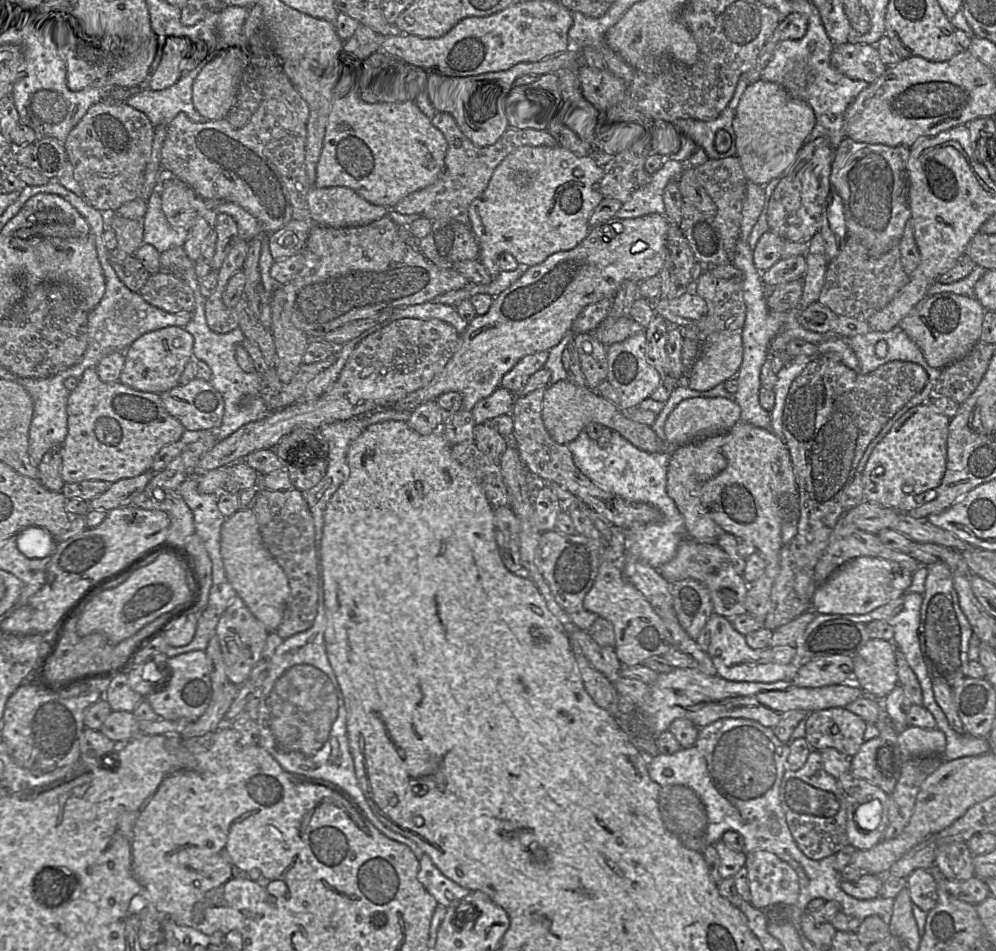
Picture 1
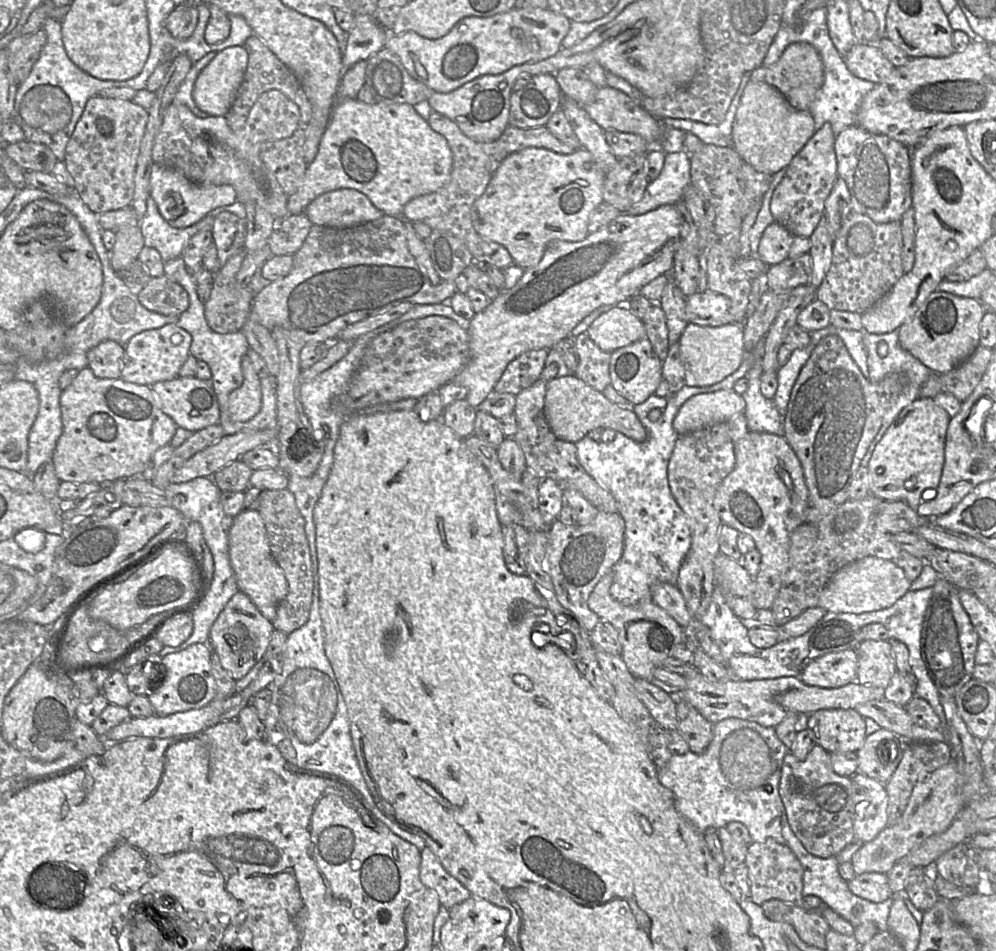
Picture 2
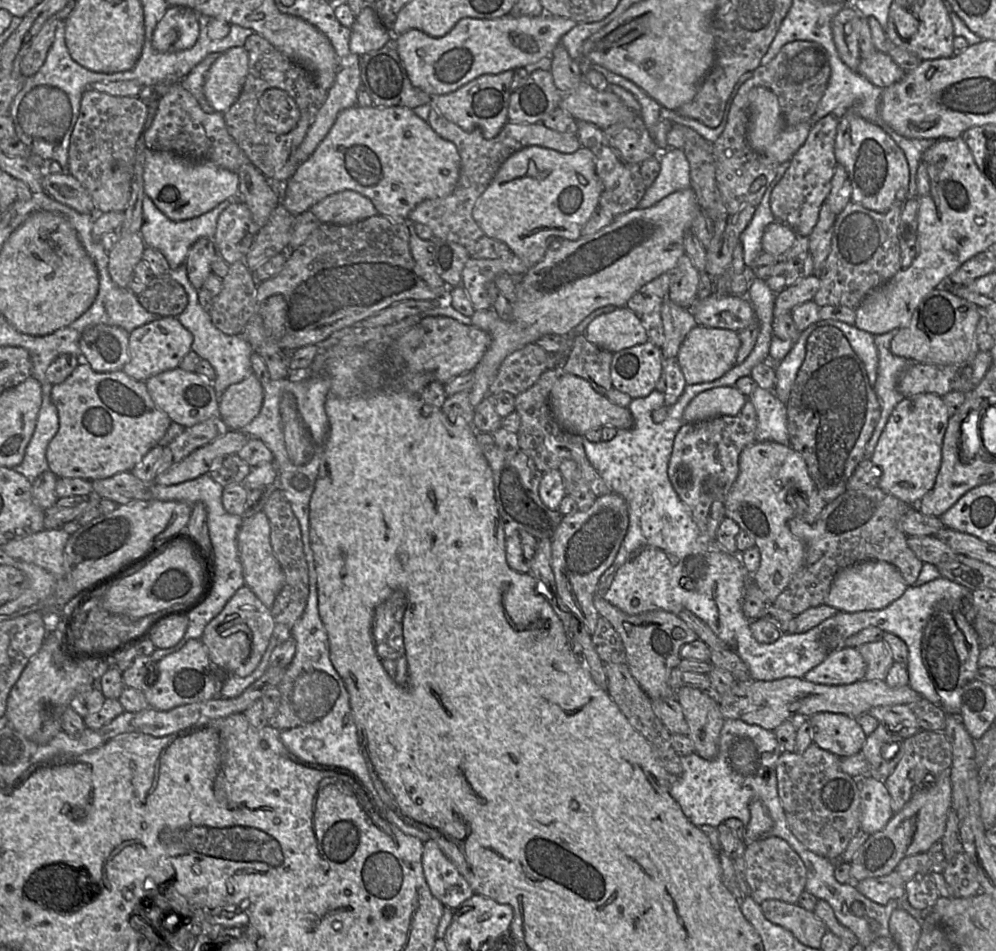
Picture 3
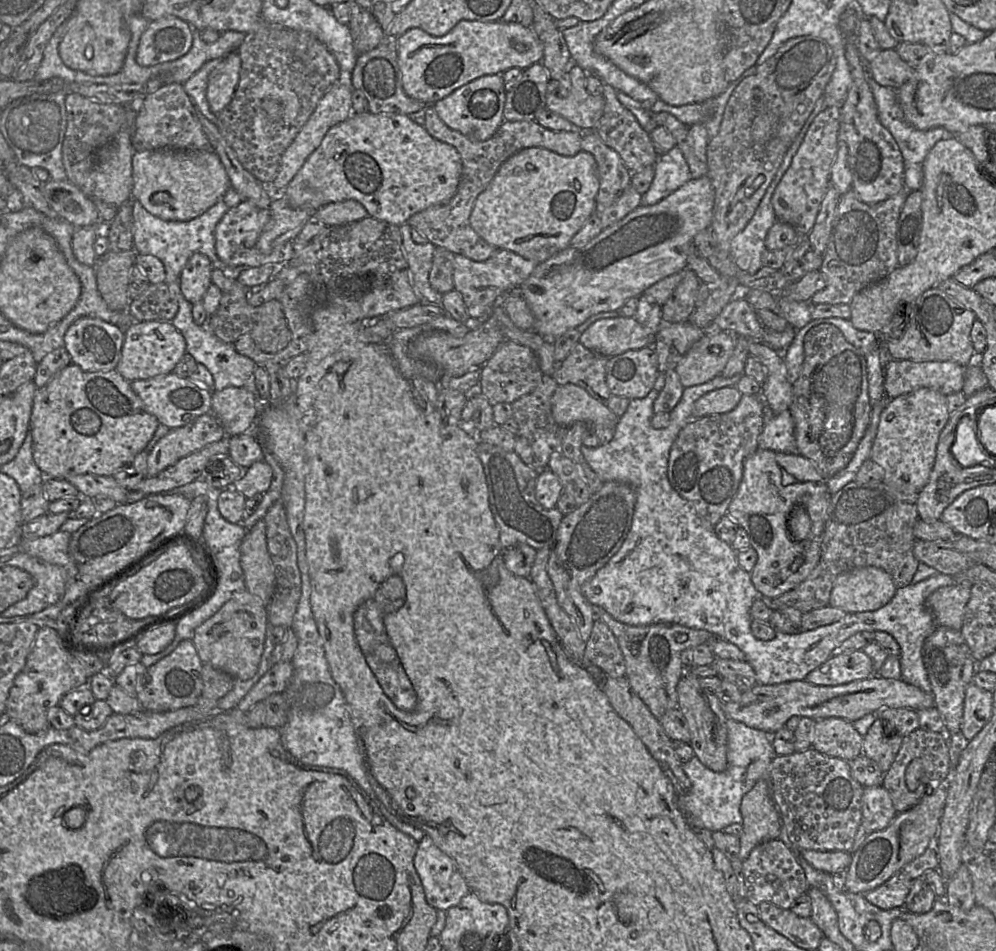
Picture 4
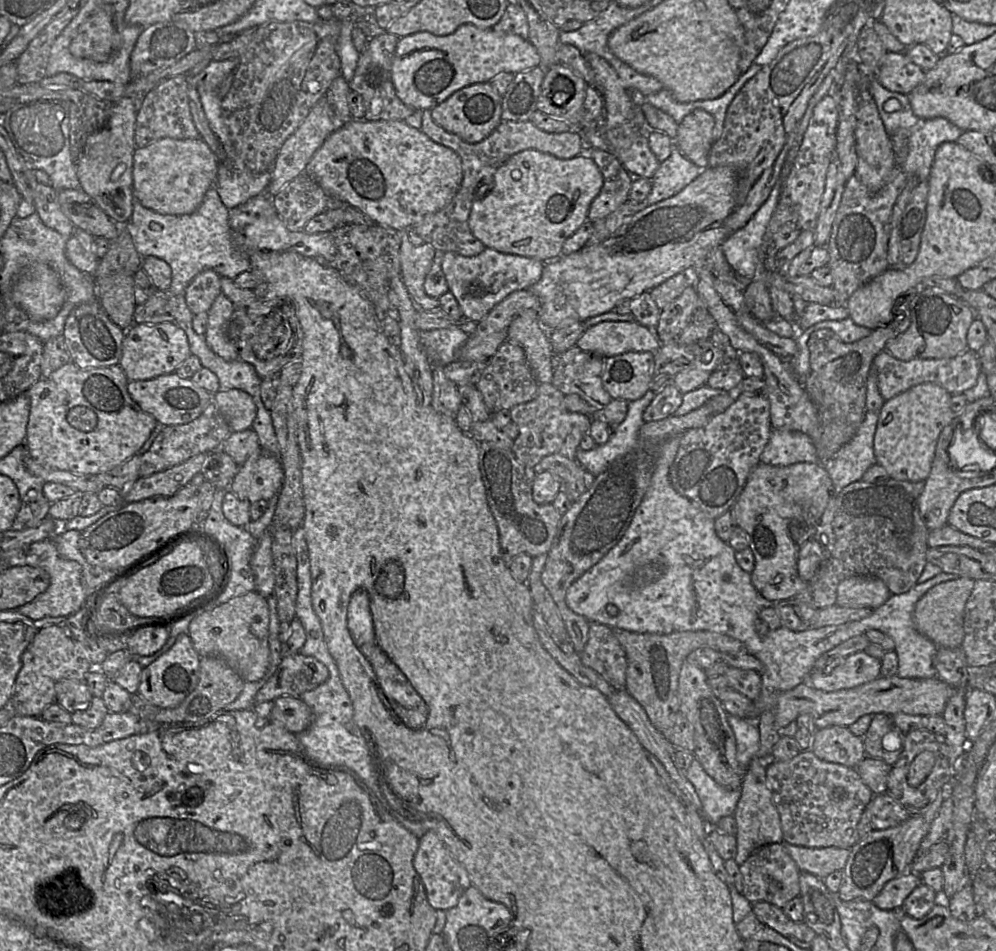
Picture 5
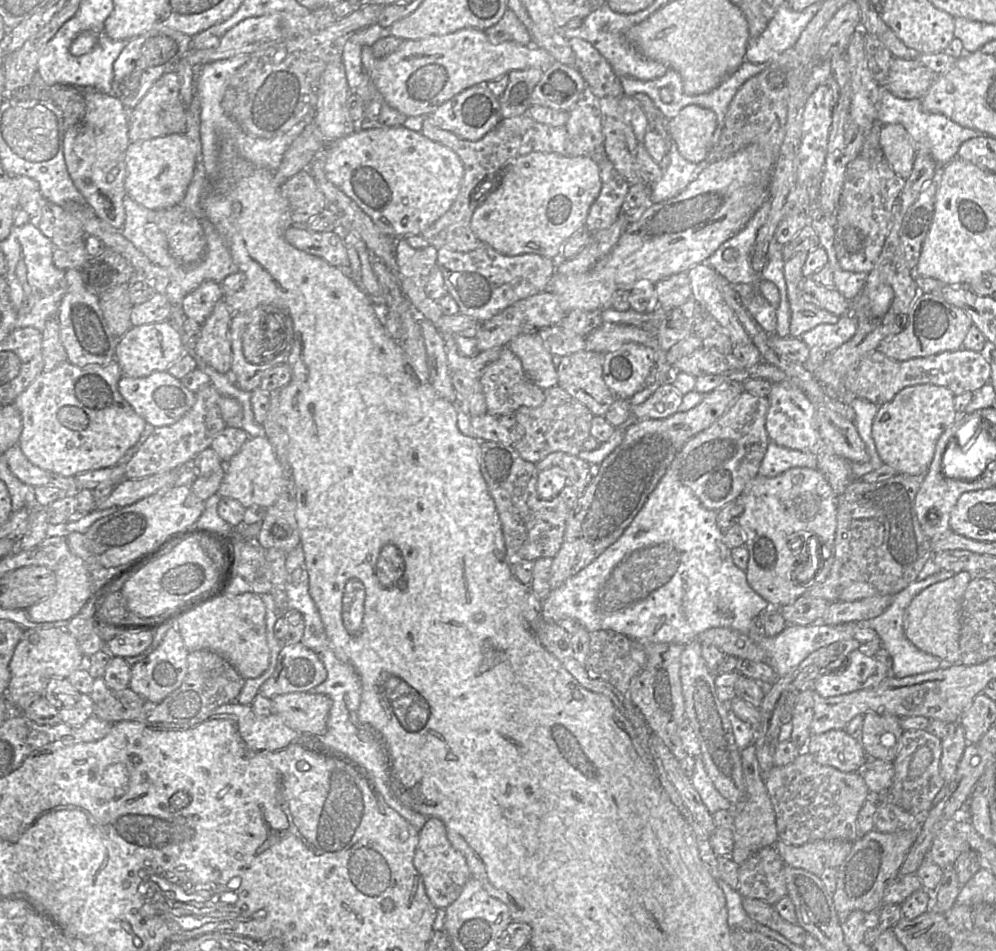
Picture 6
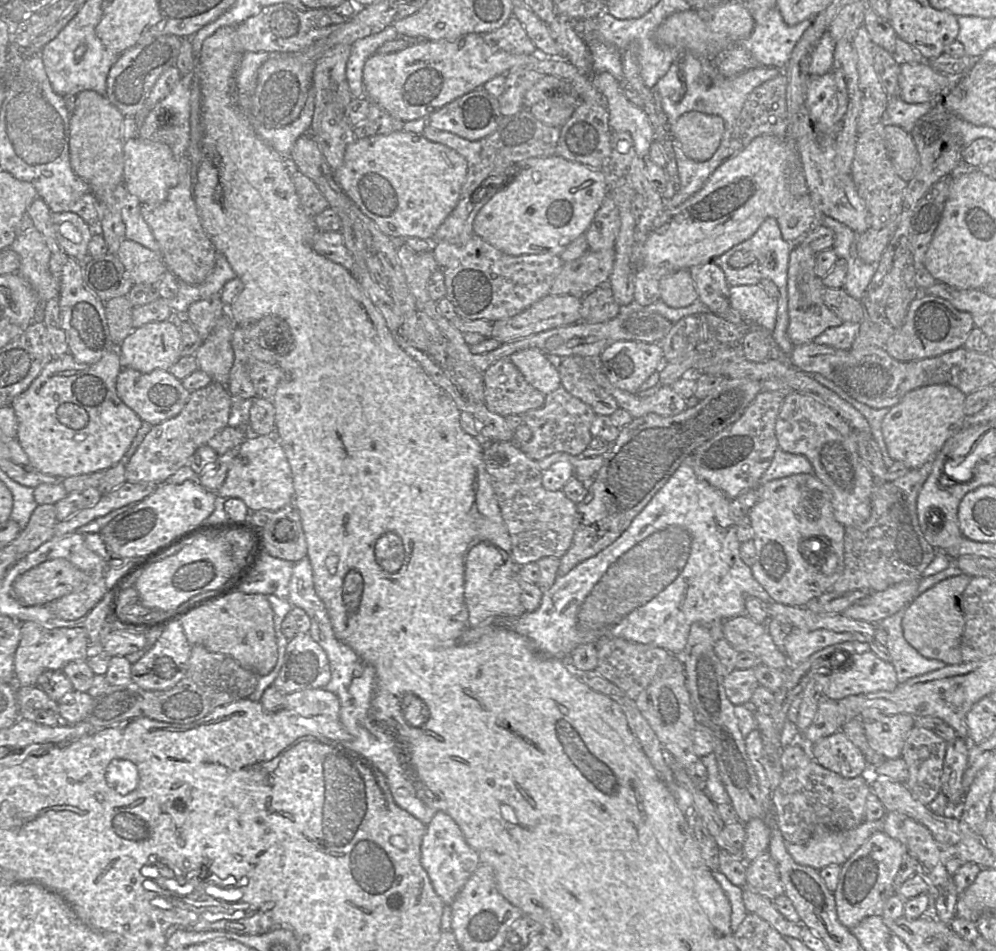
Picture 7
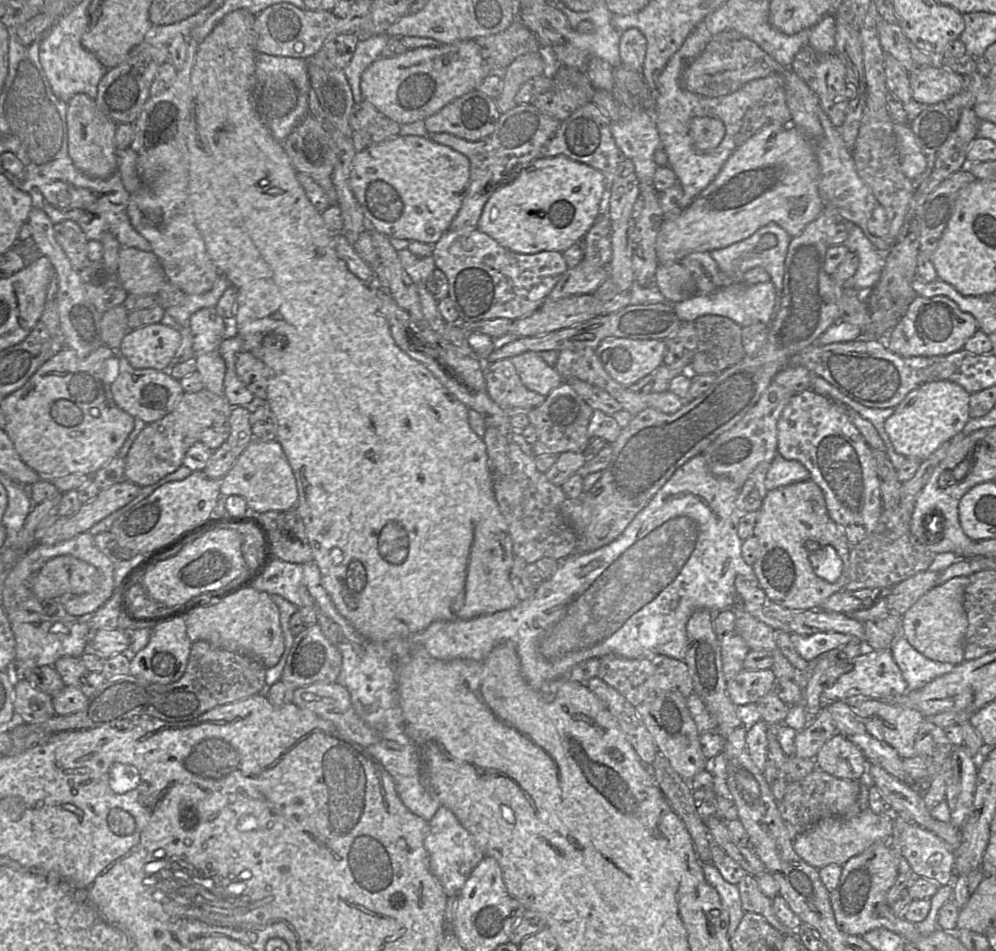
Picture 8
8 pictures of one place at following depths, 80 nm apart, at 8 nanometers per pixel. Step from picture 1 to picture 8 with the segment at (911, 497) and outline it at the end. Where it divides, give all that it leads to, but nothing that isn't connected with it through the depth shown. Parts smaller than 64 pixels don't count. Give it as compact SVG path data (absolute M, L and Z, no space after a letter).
M933 381L920 385L894 408L884 428L894 450L905 457L926 460L944 442L958 435L970 419L970 394L960 385L947 381Z

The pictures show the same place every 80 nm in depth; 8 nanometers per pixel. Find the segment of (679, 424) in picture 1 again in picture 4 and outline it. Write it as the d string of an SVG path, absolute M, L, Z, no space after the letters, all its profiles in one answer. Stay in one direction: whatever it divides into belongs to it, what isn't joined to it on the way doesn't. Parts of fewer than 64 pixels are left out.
M735 386L710 391L694 403L692 419L730 412L738 405L741 397L742 394Z

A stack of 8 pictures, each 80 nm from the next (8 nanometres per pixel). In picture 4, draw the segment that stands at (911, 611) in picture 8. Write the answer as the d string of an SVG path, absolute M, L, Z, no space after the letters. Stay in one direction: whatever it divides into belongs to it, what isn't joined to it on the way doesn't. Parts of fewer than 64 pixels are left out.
M955 583L938 588L926 598L925 607L937 626L961 630L971 587L970 584Z

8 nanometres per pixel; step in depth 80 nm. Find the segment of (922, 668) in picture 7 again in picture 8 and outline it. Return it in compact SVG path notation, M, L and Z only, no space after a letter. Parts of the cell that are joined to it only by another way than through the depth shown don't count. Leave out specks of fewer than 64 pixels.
M901 631L893 638L890 650L907 684L907 691L920 689L953 670L948 663L933 661L922 655L909 644Z

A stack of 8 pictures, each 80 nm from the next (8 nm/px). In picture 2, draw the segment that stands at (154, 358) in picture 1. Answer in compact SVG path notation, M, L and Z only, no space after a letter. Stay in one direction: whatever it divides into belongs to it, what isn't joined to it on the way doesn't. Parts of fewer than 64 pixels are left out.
M177 323L167 324L158 329L145 330L133 336L125 345L126 362L121 378L129 383L151 387L157 382L178 377L181 367L190 355L191 342L191 334Z

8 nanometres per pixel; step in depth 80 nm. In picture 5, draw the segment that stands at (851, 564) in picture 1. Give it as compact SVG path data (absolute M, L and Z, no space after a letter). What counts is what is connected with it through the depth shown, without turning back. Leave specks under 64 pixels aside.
M852 576L837 587L836 605L847 608L877 609L891 593L885 583L873 576Z

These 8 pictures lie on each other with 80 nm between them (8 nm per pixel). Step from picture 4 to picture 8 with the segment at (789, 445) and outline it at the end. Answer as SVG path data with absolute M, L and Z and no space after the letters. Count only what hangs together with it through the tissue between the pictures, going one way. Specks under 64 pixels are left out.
M776 454L766 474L765 488L770 491L809 479L810 473L803 464L796 460L786 460L781 455Z

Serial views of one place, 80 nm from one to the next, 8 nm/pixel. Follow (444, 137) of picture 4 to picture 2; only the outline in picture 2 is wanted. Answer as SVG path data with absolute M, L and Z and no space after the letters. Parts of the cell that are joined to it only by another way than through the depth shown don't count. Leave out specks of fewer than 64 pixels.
M432 111L427 120L430 127L447 140L452 152L452 169L448 183L438 191L418 196L404 207L402 216L412 222L421 221L432 229L451 233L459 238L478 264L490 264L505 269L513 260L505 247L480 236L474 229L470 209L474 201L482 195L492 175L500 163L510 154L527 147L544 148L559 154L570 154L574 150L554 137L546 126L518 128L508 125L493 142L476 142L462 133L459 127L448 117Z

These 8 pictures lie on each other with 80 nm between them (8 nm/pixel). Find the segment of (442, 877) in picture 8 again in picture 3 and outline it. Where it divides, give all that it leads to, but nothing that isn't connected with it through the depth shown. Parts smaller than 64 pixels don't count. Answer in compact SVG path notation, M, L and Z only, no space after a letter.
M431 838L423 844L421 864L431 894L444 907L457 909L473 896L470 885Z

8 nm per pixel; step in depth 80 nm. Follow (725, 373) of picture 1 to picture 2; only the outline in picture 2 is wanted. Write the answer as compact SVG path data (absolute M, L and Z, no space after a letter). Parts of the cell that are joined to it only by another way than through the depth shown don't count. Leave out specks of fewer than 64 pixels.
M689 323L679 340L679 352L685 369L685 385L704 387L716 384L735 372L745 357L743 324L700 326Z

